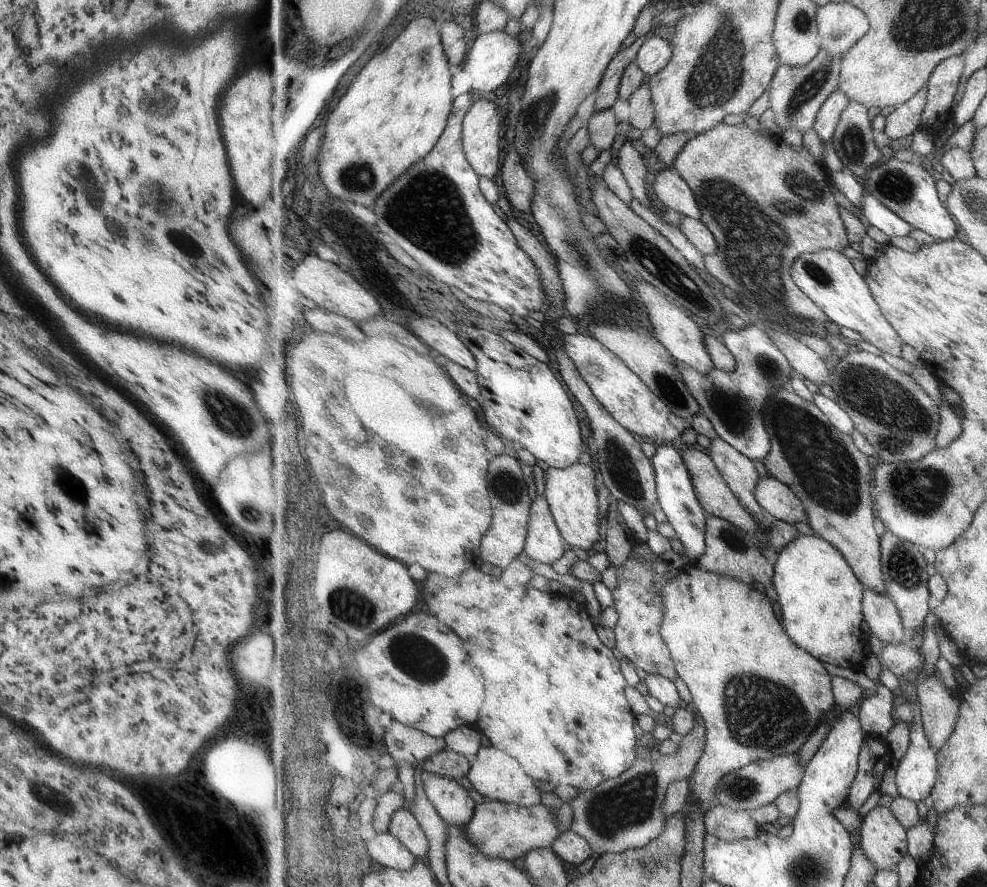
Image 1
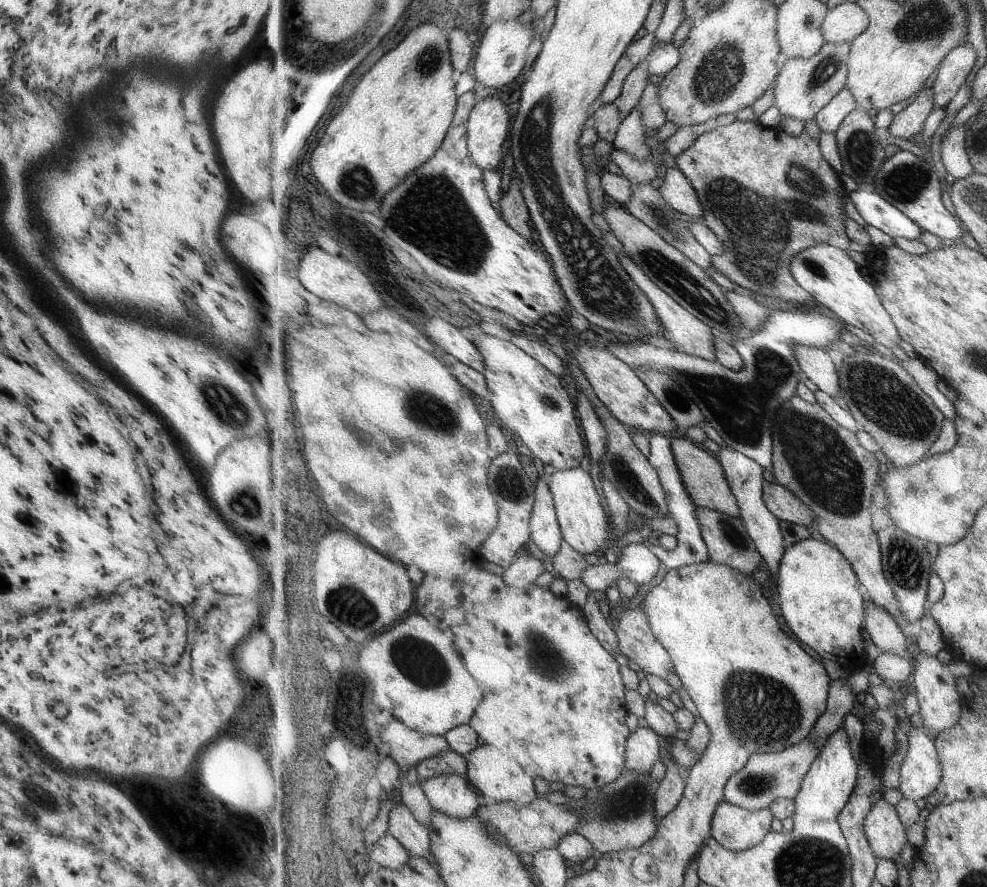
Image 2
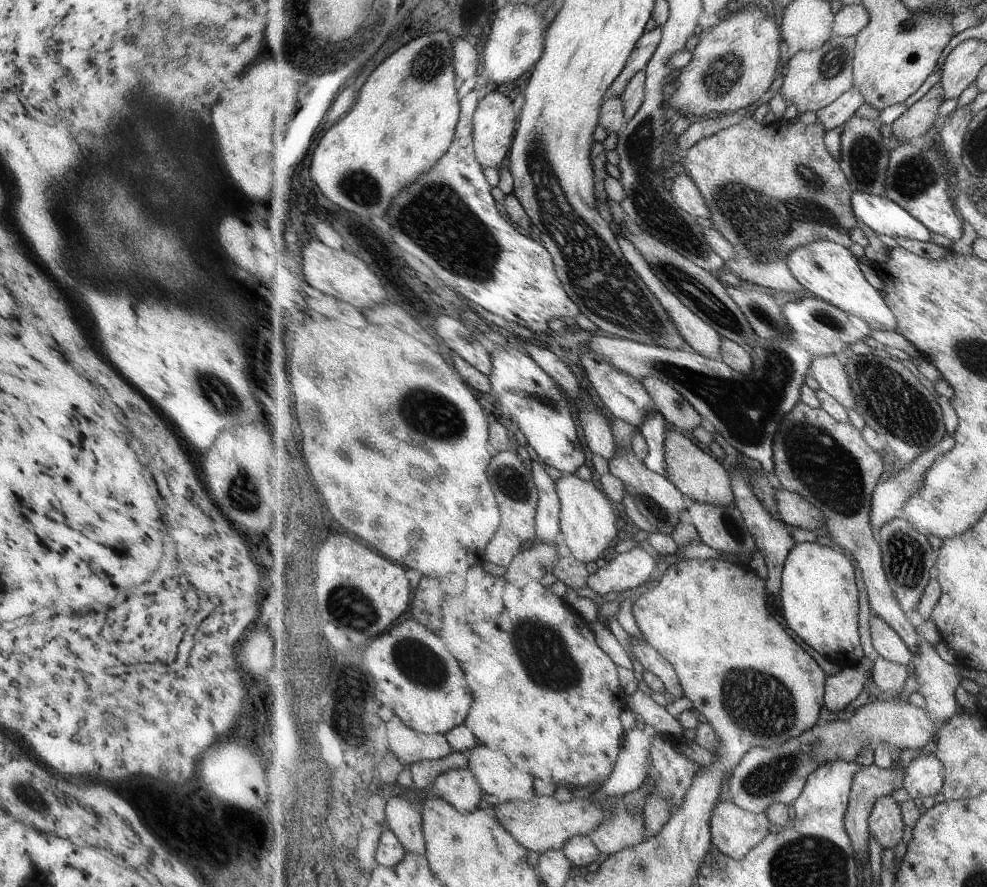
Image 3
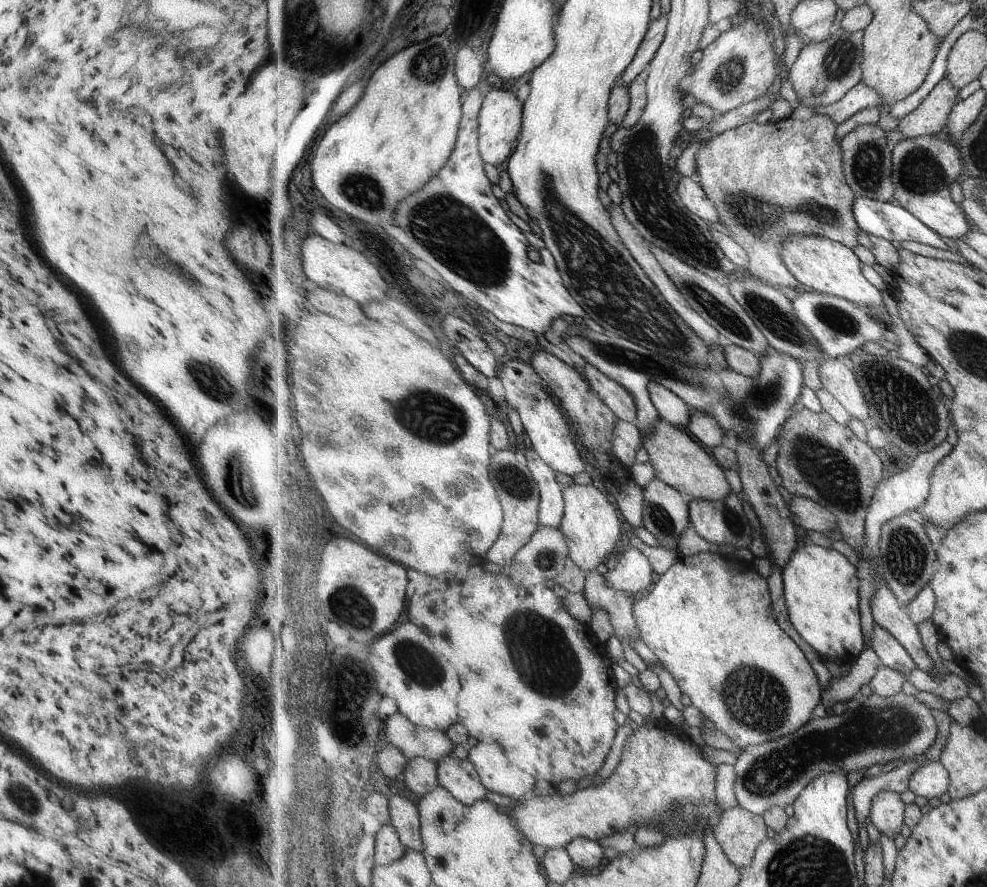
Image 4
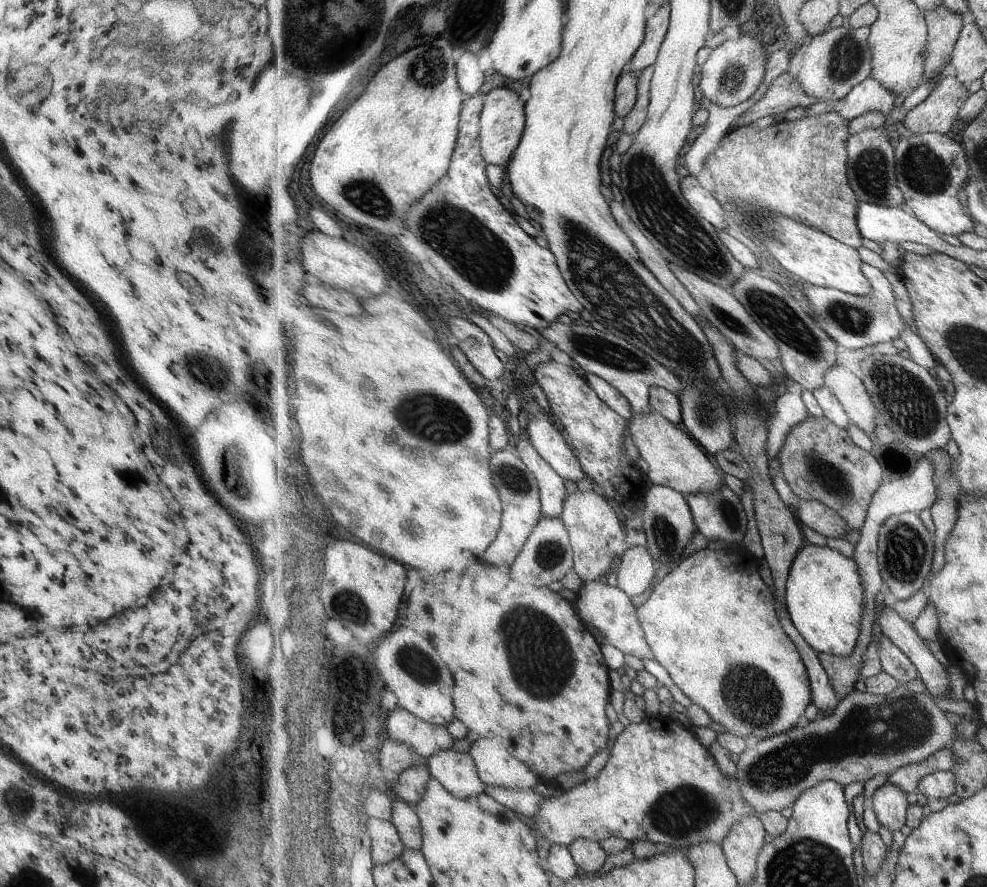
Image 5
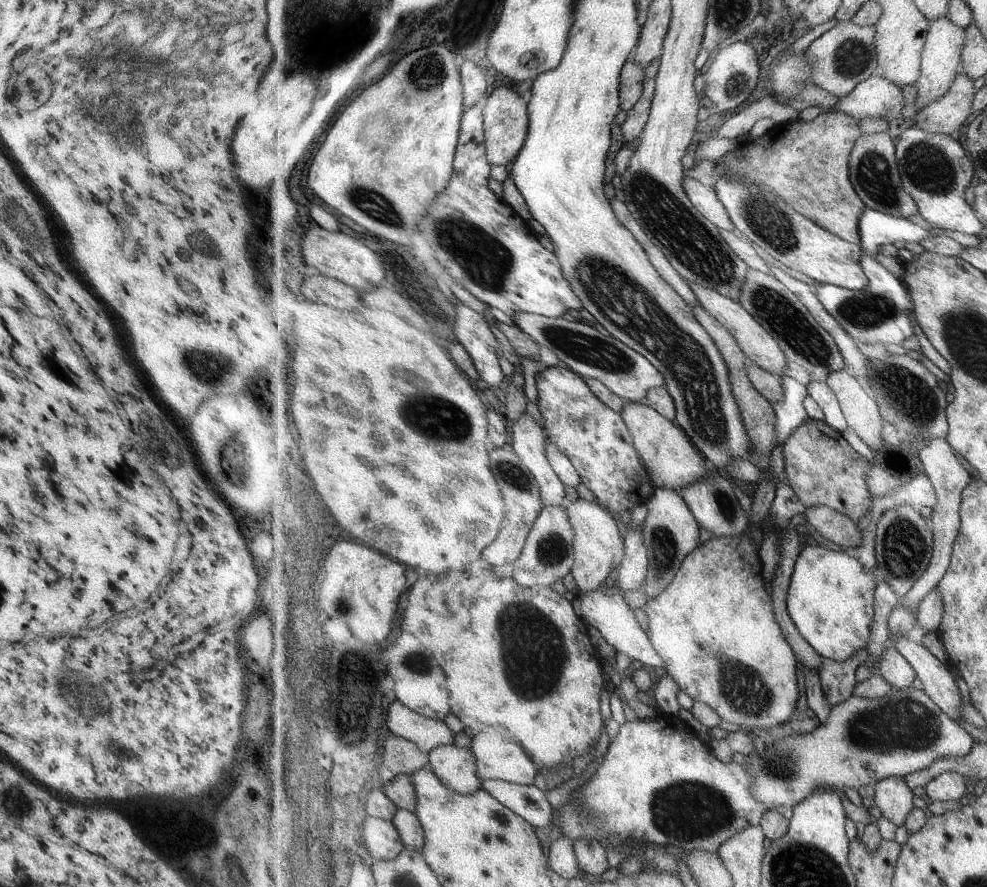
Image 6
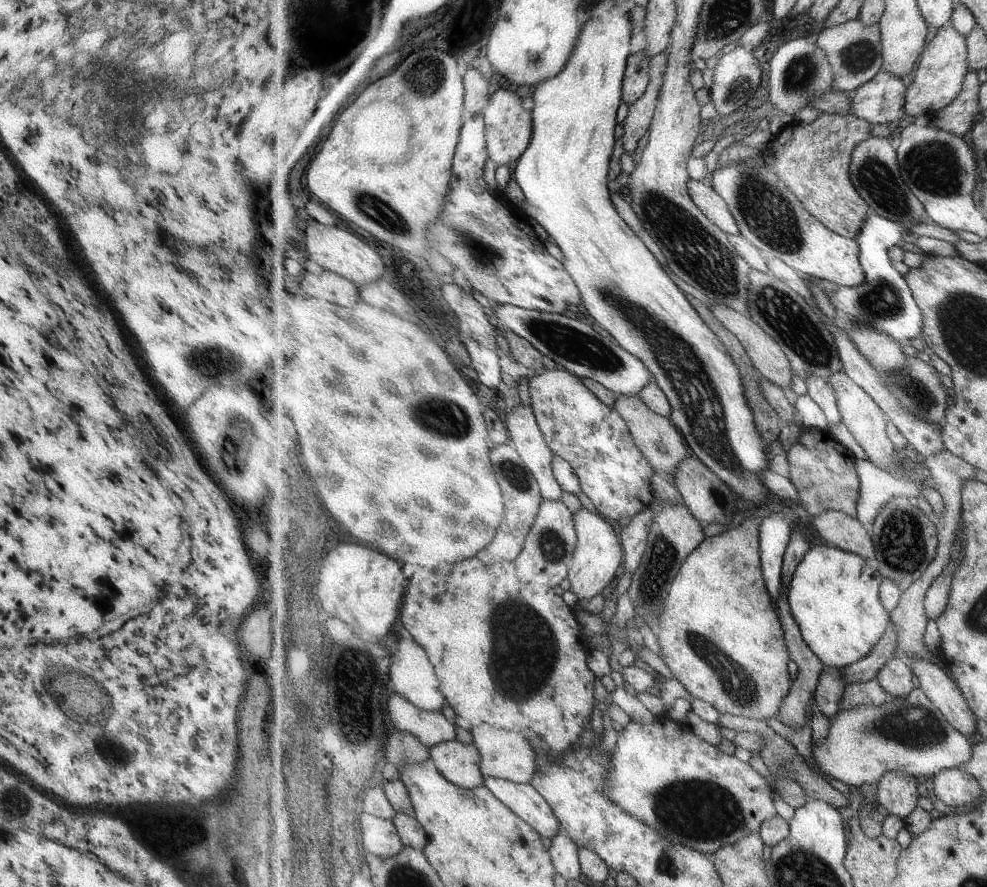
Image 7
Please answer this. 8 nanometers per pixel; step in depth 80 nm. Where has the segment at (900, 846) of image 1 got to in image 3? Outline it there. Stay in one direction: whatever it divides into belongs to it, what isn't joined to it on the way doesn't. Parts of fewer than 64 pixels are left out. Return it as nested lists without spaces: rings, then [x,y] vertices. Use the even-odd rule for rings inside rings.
[[[883,795],[877,800],[870,816],[870,829],[884,848],[894,849],[903,840],[905,825],[900,802],[891,795]]]

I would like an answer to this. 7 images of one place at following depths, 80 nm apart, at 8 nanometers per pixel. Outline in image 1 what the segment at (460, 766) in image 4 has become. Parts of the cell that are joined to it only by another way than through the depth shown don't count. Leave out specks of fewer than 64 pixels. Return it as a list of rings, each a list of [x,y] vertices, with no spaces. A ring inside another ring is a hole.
[[[427,775],[424,788],[431,804],[449,824],[465,826],[475,816],[477,806],[475,800],[471,798],[469,790],[461,786],[456,779]]]

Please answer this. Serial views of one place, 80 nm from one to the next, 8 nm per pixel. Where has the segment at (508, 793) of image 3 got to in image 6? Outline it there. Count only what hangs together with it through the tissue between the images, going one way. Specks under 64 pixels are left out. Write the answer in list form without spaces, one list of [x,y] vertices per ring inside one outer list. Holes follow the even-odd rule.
[[[497,730],[475,733],[472,751],[476,753],[478,773],[485,779],[503,779],[520,785],[535,784],[539,768],[521,743],[505,740]]]

